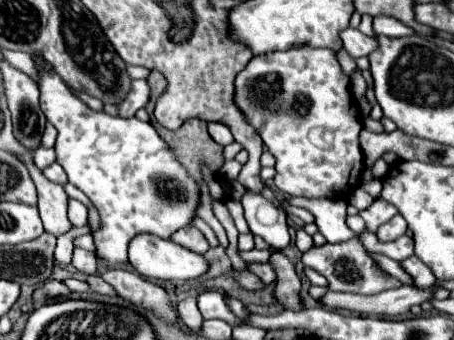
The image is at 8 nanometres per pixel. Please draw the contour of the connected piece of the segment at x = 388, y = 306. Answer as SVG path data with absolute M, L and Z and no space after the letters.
M399 287L387 289L375 295L355 295L355 293L333 293L327 291L319 301L331 309L347 309L361 315L401 315L407 313L411 305L421 305L431 299L431 289L419 287Z

